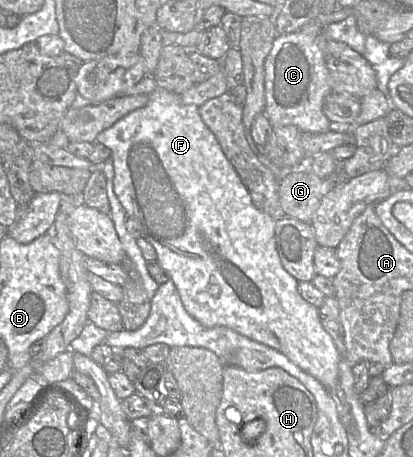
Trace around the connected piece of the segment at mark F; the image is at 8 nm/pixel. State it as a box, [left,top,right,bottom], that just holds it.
[96,88,342,390]

